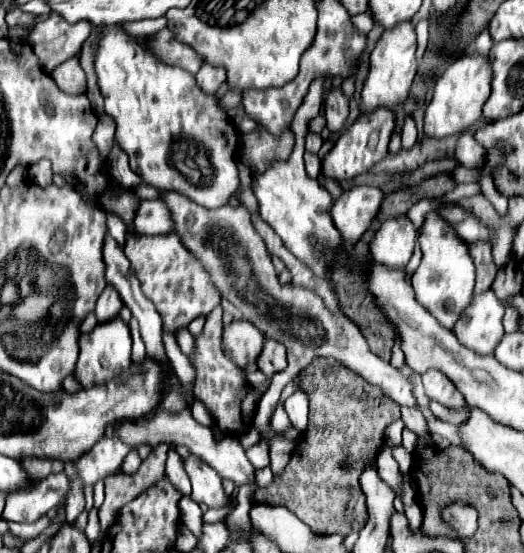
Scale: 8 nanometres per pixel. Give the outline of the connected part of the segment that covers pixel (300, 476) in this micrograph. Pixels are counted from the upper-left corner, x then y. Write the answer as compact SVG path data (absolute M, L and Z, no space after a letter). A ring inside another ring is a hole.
M324 357L314 359L300 373L300 391L308 395L310 403L308 431L286 469L274 477L270 487L258 489L254 501L290 509L318 535L360 531L368 521L366 499L362 497L362 489L358 489L358 497L342 497L342 485L360 485L356 461L360 431L366 427L366 413L372 413L372 405L380 405L382 409L382 403L396 401L372 401L364 391L360 375L346 369L342 363ZM342 461L350 463L348 471L340 469Z

